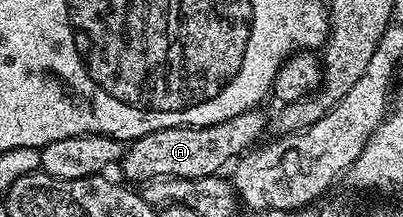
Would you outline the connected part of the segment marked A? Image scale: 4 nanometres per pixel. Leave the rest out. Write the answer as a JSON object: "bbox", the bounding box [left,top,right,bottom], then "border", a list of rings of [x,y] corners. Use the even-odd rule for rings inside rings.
{"bbox":[121,109,269,183],"border":[[[250,109],[233,119],[225,119],[225,123],[165,127],[144,137],[136,137],[126,146],[121,160],[123,173],[128,177],[126,180],[142,183],[158,177],[214,177],[222,170],[219,169],[222,165],[230,166],[260,140],[258,137],[263,128],[269,125],[268,118],[266,121],[261,114],[259,109]]]}

